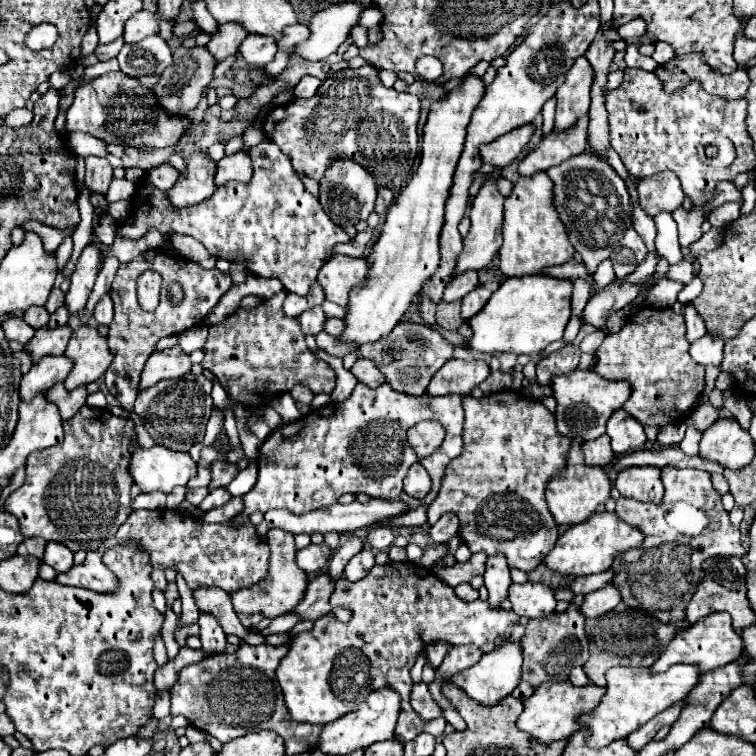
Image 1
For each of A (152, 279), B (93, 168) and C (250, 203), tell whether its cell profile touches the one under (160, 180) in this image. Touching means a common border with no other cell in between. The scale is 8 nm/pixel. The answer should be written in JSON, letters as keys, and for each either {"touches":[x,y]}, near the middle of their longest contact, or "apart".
{"A":"apart","B":"apart","C":{"touches":[154,186]}}

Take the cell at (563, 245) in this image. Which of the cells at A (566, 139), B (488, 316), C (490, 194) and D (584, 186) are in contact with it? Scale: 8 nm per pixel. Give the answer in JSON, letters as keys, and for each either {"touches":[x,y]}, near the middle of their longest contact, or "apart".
{"A":{"touches":[533,174]},"B":{"touches":[525,275]},"C":{"touches":[501,228]},"D":{"touches":[557,212]}}

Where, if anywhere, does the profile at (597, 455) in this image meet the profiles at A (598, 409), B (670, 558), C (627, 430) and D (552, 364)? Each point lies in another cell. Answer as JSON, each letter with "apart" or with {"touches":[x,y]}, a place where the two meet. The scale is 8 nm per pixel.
{"A":{"touches":[596,437]},"B":"apart","C":{"touches":[610,444]},"D":"apart"}

